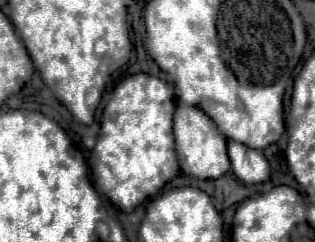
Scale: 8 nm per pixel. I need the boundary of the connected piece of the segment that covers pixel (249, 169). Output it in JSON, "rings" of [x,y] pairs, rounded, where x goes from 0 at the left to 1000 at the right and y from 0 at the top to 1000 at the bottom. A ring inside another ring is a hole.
{"rings":[[[727,583],[721,616],[733,657],[733,698],[771,756],[835,756],[854,740],[854,674],[835,624],[797,616],[746,583]]]}

